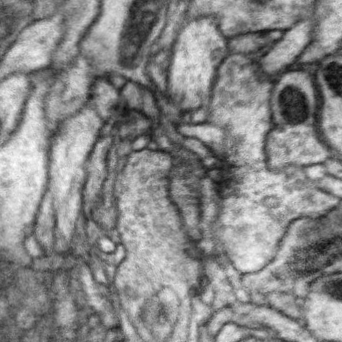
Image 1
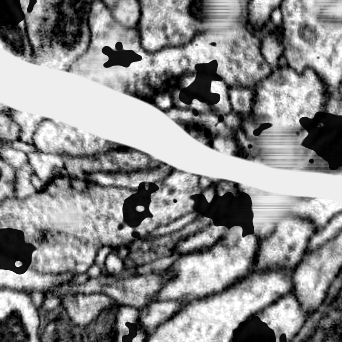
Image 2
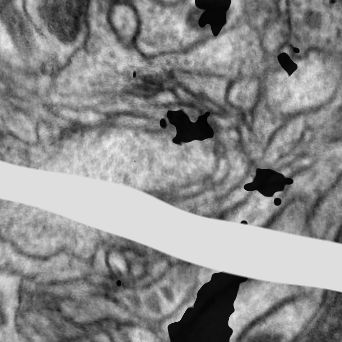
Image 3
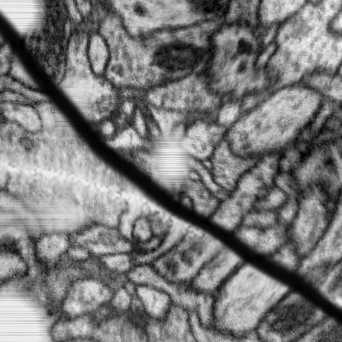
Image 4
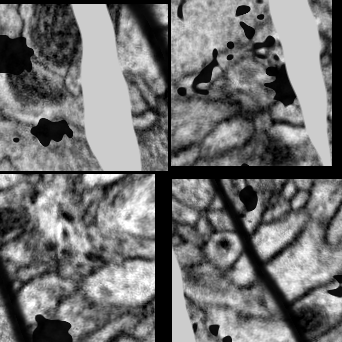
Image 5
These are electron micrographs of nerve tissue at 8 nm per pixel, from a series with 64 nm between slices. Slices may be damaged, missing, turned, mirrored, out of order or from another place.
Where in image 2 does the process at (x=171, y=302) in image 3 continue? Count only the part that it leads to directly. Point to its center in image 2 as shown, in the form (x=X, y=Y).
(x=133, y=291)

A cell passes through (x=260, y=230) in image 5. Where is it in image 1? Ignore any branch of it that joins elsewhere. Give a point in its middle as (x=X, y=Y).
(x=66, y=170)

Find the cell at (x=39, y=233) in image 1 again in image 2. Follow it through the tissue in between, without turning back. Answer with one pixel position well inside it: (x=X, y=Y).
(x=159, y=312)

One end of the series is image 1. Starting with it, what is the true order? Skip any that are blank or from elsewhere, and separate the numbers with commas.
1, 2, 3, 4, 5

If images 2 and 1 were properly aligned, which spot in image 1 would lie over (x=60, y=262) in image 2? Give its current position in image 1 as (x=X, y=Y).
(x=135, y=302)

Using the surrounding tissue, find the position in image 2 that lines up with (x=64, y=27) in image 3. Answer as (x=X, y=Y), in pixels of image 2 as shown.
(x=66, y=39)

